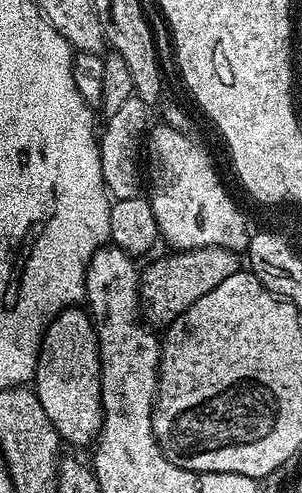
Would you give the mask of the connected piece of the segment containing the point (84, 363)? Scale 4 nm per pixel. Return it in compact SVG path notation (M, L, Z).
M81 307L57 314L41 336L35 392L62 442L92 446L101 432L101 352L93 318Z

